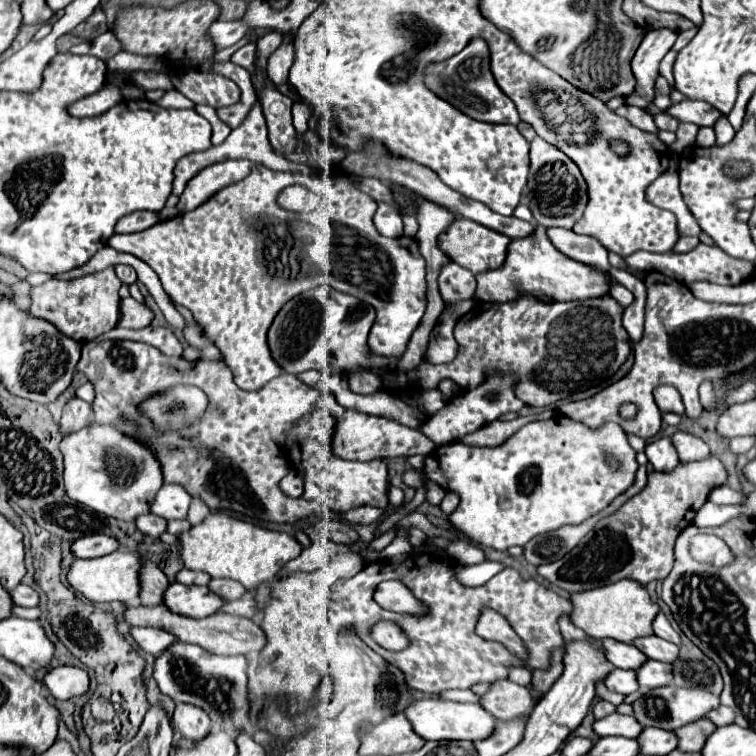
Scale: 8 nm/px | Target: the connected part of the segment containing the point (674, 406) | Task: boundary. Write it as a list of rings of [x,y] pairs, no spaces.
[[[669,385],[657,387],[657,389],[653,391],[653,395],[655,395],[655,403],[657,403],[657,407],[659,407],[661,411],[673,411],[673,413],[677,413],[677,415],[681,415],[681,413],[685,411],[685,407],[683,407],[683,403],[681,403],[681,395],[679,395],[675,389],[671,389]]]

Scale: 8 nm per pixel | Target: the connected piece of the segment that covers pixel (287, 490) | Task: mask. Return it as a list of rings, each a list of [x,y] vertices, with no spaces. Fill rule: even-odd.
[[[289,471],[283,479],[281,479],[281,483],[279,483],[279,487],[281,487],[281,491],[287,495],[287,497],[301,497],[303,495],[303,477],[301,477],[301,473],[299,471]]]

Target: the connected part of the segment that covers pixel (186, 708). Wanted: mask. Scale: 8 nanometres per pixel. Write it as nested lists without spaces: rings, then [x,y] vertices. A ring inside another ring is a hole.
[[[177,703],[175,705],[173,723],[179,727],[183,737],[189,741],[197,741],[211,731],[209,715],[201,707],[189,705],[189,703]]]

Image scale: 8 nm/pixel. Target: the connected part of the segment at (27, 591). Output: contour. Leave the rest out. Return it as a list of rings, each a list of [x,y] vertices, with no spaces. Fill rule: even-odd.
[[[19,583],[13,591],[9,591],[9,595],[11,595],[13,603],[21,605],[21,607],[37,607],[37,603],[39,603],[37,591],[27,587],[27,585],[23,585],[23,583]]]

